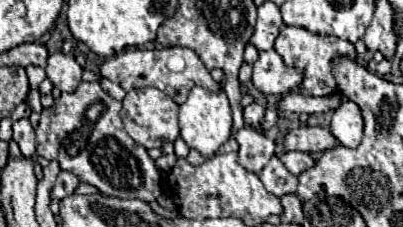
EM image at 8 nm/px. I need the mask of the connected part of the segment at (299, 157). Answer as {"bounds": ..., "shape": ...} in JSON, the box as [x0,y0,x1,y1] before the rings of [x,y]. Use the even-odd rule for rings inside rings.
{"bounds":[280,152,316,176],"shape":[[[286,152],[286,154],[280,156],[280,160],[282,160],[284,166],[286,166],[292,174],[296,174],[296,176],[302,174],[302,172],[306,172],[306,170],[310,170],[310,168],[316,164],[314,156],[304,154],[304,152]]]}

